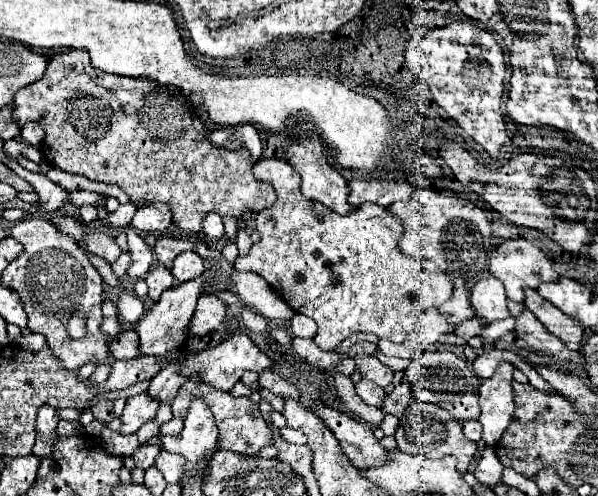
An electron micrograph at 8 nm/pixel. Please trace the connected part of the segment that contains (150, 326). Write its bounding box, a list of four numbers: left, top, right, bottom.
[137,269,213,355]

